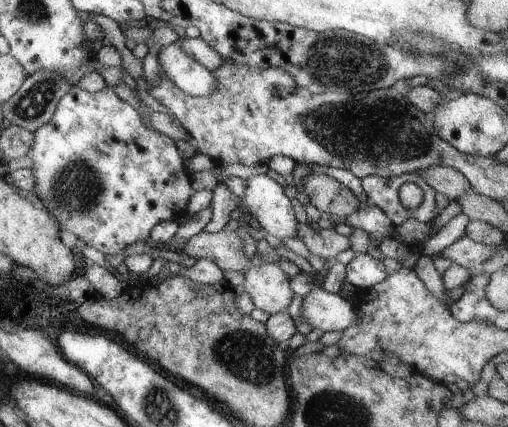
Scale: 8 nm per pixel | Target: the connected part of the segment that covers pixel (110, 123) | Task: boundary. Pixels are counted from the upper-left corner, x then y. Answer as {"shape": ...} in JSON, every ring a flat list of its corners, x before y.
{"shape":[[78,86,72,88,60,99,57,104,56,112,52,118,46,123,37,128,33,132,33,145,29,154,34,162,33,175,35,176,35,190,38,196,38,204,44,206,52,218,57,220,57,223,66,226,66,228,77,236,78,239,90,245,96,250,99,250,104,256,111,255,120,258,128,250,132,250,136,243,141,243,148,238,150,230,160,224,163,220,176,221,180,214,186,212,190,197,195,190,192,188,192,181,185,168,183,154,176,147,176,142,166,135,159,133,157,130,146,128,142,123,142,118,135,106,126,102,122,97,119,97,112,87,104,87,102,90,90,93]]}

